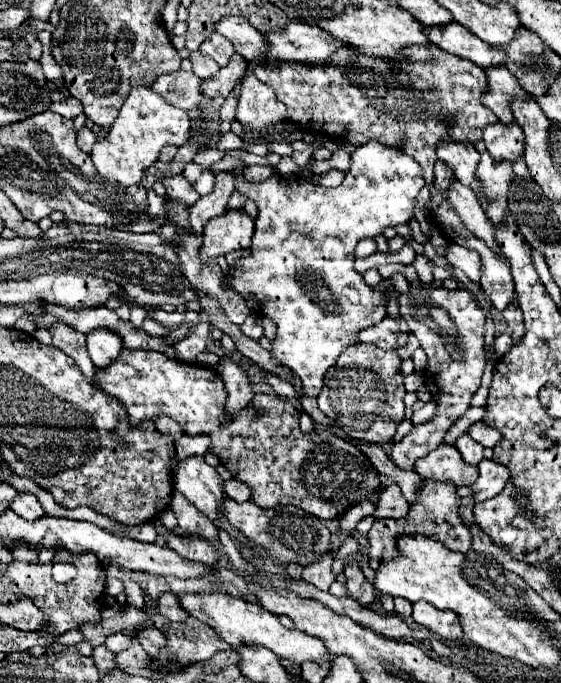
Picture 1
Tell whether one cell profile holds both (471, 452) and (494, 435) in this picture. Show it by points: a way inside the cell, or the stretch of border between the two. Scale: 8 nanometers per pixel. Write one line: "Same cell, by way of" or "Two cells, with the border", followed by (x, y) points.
Two cells, with the border (467, 433), (474, 440), (476, 440), (477, 443), (480, 443), (482, 444), (482, 446), (485, 447)

